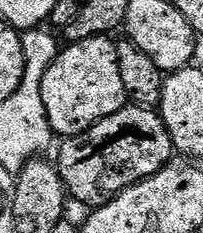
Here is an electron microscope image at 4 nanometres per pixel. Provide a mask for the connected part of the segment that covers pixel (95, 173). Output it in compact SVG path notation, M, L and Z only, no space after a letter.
M131 103L61 145L64 146L60 149L58 168L67 196L87 207L99 207L114 200L122 191L162 171L174 157L170 131L166 131L159 112Z

